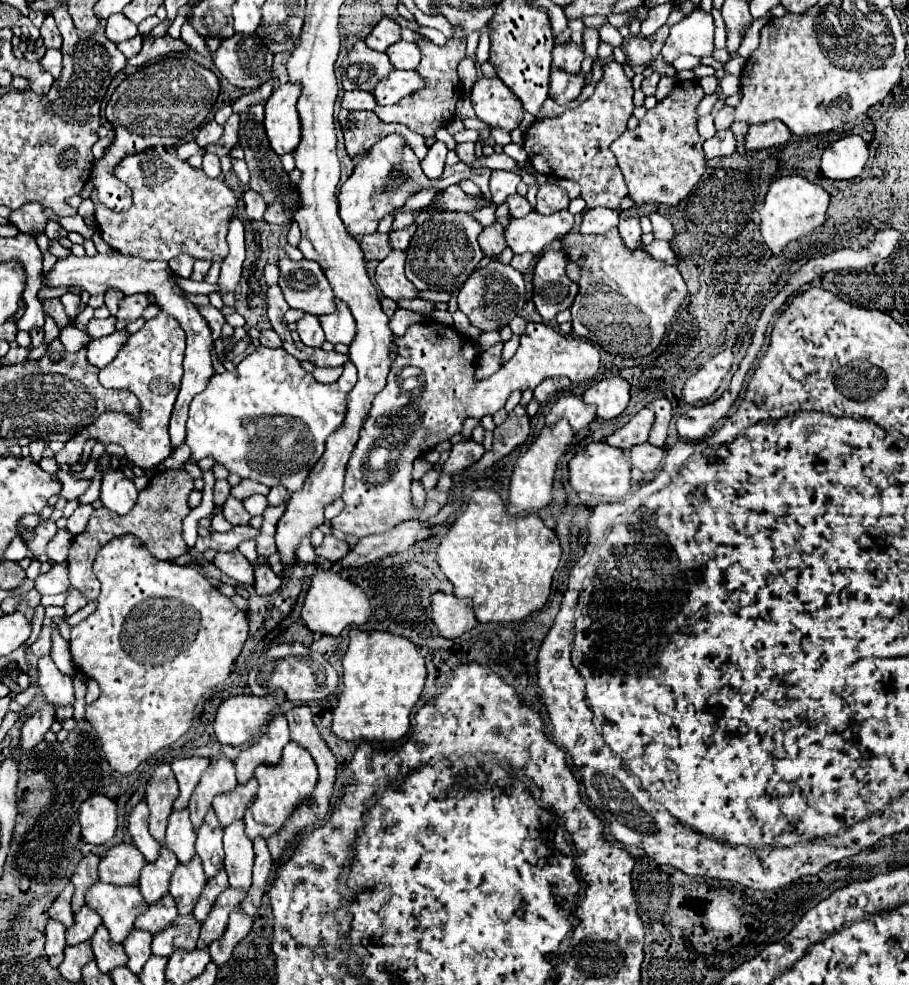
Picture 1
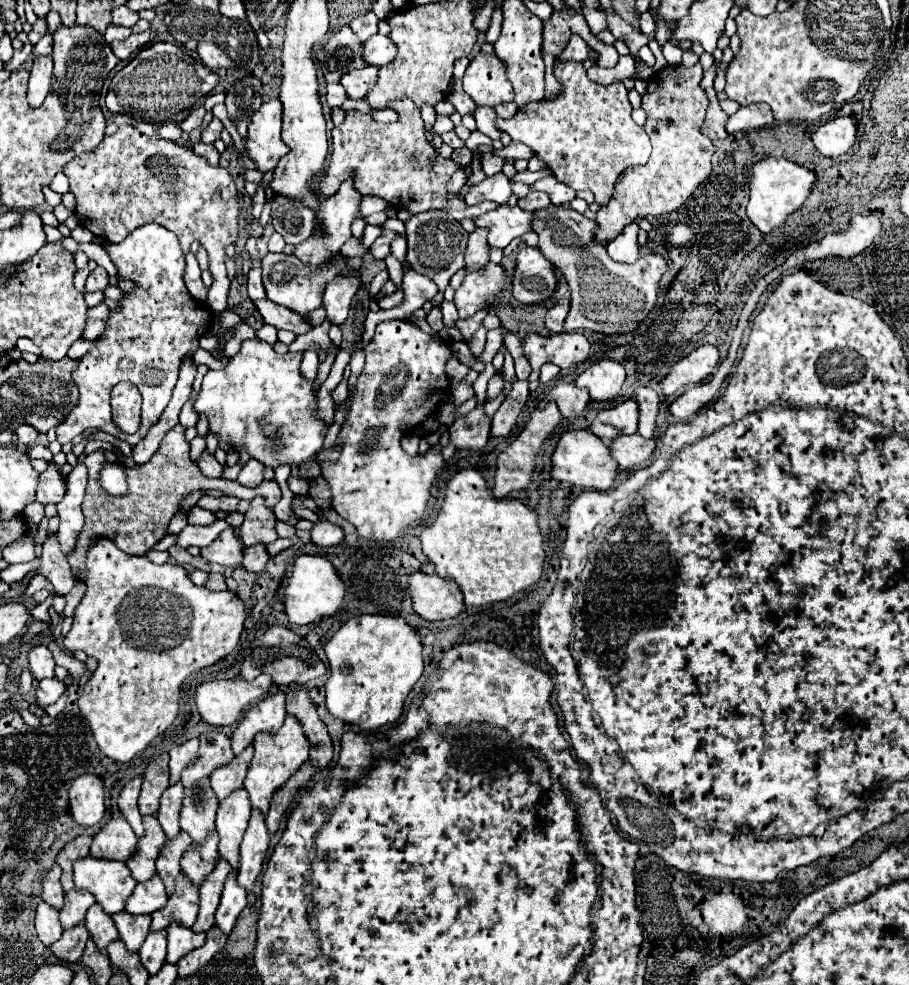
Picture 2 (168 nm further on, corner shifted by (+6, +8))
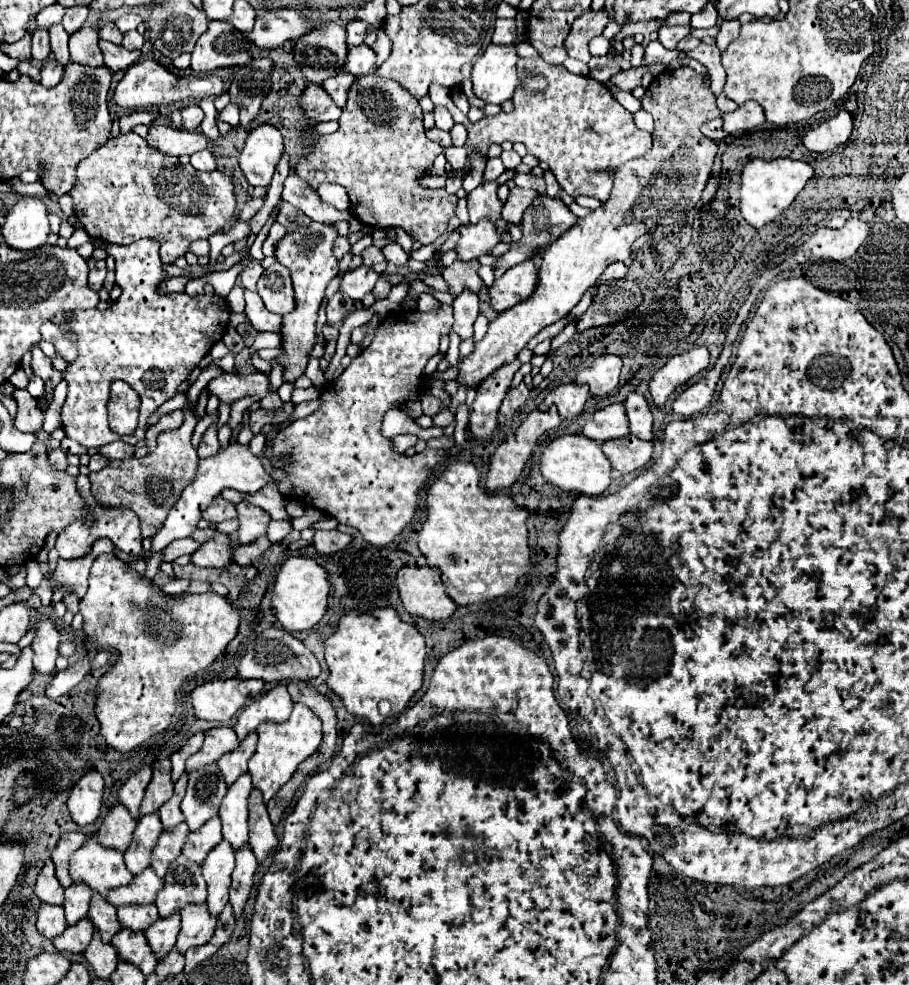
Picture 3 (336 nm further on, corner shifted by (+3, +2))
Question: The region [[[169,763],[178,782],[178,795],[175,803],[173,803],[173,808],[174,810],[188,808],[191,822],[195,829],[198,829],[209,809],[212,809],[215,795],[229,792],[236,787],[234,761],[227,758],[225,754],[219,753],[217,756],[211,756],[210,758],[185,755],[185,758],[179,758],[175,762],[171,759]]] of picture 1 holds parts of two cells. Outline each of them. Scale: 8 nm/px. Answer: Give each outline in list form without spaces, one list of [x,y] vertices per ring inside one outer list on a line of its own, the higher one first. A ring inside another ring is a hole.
[[[223,753],[211,756],[209,761],[210,765],[206,772],[203,772],[199,784],[191,793],[191,799],[187,806],[195,829],[199,828],[209,809],[212,809],[215,795],[229,792],[237,785],[234,761]]]
[[[185,755],[185,758],[179,758],[175,762],[171,759],[169,763],[178,782],[178,795],[173,808],[183,810],[187,808],[191,793],[199,784],[200,777],[206,772],[210,761],[209,758]]]

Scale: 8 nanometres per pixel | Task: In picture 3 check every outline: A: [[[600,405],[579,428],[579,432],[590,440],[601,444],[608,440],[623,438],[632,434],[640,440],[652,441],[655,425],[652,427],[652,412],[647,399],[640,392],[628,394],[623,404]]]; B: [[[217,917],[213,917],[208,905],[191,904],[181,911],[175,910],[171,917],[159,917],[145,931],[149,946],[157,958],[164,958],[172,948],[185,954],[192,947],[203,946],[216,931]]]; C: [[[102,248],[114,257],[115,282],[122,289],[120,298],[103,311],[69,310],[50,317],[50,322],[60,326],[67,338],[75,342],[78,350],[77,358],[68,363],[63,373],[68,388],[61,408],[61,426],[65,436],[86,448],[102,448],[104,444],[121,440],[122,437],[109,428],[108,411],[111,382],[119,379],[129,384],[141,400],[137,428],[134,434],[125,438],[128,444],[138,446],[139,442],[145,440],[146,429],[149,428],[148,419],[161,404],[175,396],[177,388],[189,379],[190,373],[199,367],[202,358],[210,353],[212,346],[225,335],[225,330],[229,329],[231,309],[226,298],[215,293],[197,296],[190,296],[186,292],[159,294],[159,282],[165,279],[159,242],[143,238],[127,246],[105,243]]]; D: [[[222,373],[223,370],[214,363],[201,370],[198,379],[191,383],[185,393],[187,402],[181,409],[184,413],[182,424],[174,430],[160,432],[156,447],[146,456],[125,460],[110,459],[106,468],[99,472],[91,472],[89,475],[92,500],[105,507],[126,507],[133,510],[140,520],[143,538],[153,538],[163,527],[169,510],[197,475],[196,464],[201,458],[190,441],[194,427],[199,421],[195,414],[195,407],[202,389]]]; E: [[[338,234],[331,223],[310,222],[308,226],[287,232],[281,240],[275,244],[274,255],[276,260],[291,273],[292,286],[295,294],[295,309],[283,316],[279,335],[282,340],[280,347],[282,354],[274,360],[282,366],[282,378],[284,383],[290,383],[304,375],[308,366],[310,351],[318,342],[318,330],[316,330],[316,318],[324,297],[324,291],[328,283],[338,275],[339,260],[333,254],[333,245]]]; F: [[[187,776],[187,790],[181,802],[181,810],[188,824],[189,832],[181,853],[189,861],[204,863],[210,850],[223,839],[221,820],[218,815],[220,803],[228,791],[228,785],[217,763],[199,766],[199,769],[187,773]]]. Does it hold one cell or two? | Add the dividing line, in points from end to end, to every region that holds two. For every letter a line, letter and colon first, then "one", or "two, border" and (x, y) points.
A: two, border (623, 404), (627, 418), (629, 432)
B: two, border (181, 911), (180, 927), (176, 936), (175, 947)
C: one
D: one
E: one
F: two, border (217, 816), (210, 817), (197, 829), (189, 830)

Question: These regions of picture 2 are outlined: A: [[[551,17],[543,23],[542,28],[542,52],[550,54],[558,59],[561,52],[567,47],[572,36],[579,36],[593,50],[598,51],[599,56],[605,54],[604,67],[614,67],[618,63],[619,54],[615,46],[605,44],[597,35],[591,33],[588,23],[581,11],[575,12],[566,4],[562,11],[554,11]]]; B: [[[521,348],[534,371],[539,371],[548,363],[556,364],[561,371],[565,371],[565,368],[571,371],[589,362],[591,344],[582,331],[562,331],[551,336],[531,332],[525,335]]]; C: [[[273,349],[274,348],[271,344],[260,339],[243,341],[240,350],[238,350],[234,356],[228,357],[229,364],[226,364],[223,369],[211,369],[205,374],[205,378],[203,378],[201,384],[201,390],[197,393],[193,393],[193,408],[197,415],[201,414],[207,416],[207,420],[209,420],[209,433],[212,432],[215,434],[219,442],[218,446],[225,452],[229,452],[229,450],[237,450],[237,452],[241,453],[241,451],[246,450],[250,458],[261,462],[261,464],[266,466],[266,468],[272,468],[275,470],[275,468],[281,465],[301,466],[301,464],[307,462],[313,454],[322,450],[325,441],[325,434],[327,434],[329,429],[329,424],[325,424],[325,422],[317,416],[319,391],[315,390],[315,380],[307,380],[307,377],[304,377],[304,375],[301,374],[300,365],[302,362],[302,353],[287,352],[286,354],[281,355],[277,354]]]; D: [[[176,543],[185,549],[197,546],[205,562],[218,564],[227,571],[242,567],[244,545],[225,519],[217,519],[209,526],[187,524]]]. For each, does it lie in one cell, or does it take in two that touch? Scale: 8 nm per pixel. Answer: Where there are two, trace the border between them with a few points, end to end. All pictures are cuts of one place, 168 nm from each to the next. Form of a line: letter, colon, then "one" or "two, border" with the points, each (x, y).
A: one
B: one
C: one
D: two, border (229, 527), (224, 529), (210, 543), (200, 548)

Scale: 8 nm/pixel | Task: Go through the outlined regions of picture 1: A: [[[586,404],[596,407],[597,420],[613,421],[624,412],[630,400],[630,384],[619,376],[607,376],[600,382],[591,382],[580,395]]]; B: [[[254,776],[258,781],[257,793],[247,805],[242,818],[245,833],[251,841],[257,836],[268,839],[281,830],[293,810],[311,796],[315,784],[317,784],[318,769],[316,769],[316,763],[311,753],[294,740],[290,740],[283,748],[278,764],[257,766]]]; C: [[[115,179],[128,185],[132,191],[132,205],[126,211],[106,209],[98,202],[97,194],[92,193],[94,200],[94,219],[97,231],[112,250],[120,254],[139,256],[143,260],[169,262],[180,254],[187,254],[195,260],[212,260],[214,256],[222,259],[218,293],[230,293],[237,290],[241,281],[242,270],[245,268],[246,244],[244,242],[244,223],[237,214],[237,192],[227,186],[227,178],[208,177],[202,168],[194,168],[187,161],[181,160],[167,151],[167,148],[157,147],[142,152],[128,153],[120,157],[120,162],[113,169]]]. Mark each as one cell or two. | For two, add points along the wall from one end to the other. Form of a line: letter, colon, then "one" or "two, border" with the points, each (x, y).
A: one
B: one
C: two, border (235, 216), (228, 224), (225, 237), (228, 252), (222, 259)

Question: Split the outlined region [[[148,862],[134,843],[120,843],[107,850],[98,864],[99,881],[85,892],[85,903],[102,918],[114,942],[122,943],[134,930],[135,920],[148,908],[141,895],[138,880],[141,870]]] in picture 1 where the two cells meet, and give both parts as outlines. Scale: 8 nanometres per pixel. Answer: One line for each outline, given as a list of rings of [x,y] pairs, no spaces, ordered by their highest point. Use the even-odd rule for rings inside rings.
[[[120,843],[107,850],[98,864],[99,881],[118,886],[138,885],[141,870],[148,862],[134,843]]]
[[[95,881],[95,884],[87,889],[85,903],[93,911],[97,911],[102,918],[102,924],[109,931],[113,941],[117,943],[125,941],[129,933],[134,930],[136,918],[148,908],[138,885],[118,886],[103,881]]]

